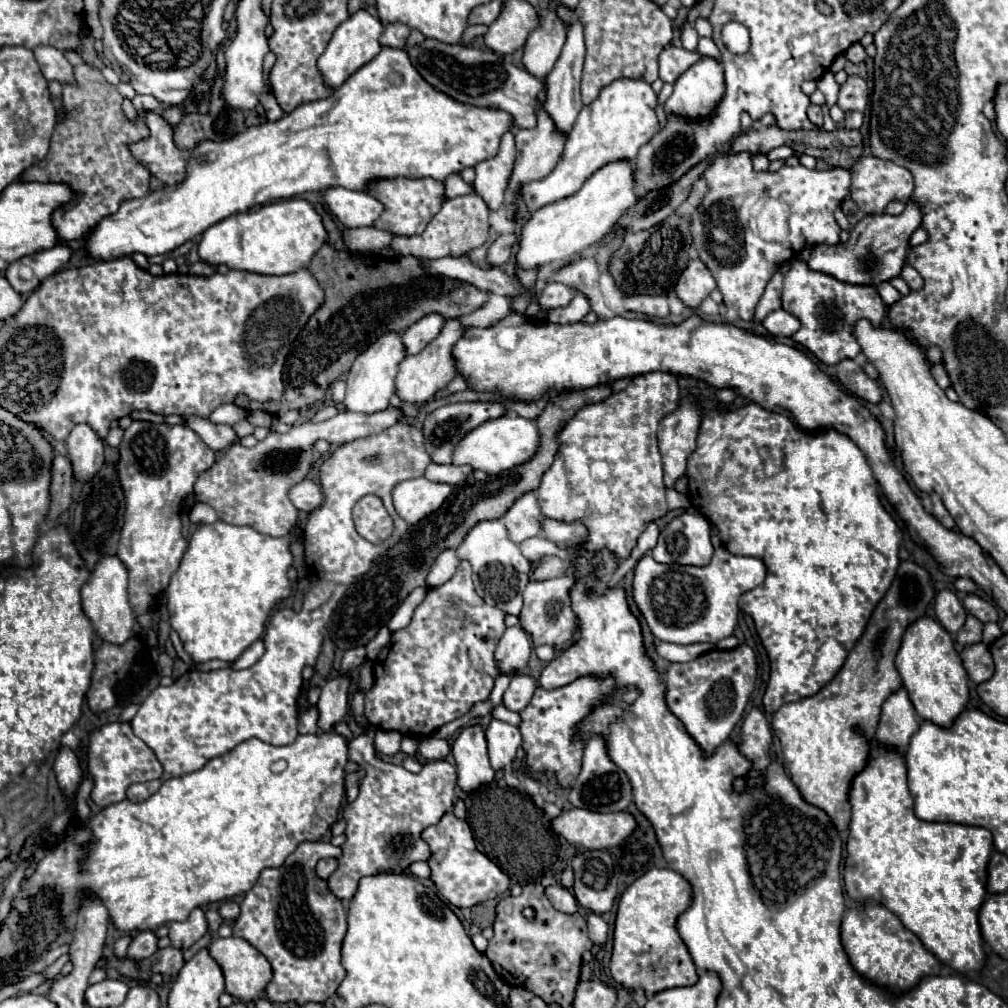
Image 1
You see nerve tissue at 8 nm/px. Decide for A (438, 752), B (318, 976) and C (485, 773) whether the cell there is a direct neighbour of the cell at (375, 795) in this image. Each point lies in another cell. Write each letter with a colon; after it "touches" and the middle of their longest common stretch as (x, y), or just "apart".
A: touches (437, 759)
B: touches (333, 893)
C: touches (456, 771)

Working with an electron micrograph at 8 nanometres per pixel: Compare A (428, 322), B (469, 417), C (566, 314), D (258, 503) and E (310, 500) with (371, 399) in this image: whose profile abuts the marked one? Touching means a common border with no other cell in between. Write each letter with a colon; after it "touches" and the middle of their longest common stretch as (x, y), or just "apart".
A: touches (402, 344)
B: apart
C: apart
D: touches (366, 414)
E: apart

